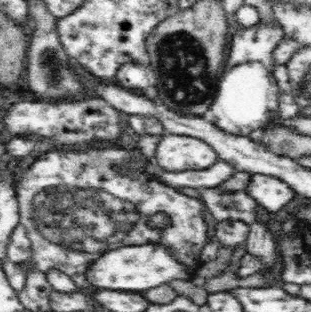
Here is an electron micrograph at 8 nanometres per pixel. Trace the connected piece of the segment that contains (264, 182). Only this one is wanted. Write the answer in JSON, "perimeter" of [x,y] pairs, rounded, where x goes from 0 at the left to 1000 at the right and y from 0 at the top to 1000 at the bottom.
{"perimeter":[[[807,558],[781,606],[794,638],[814,638],[852,683],[891,679],[945,638],[926,593],[878,567]]]}

